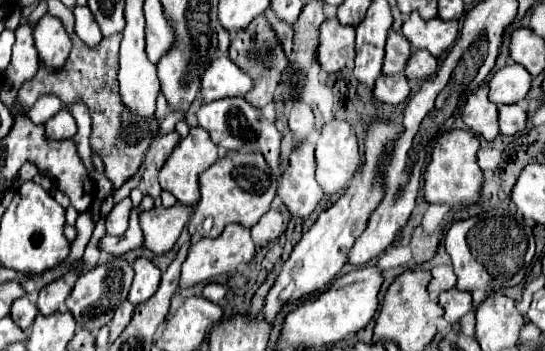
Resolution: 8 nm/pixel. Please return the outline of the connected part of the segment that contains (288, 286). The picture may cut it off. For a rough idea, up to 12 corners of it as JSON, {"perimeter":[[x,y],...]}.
{"perimeter":[[377,120],[347,192],[295,244],[265,296],[285,304],[323,290],[383,198],[375,166],[399,134]]}

